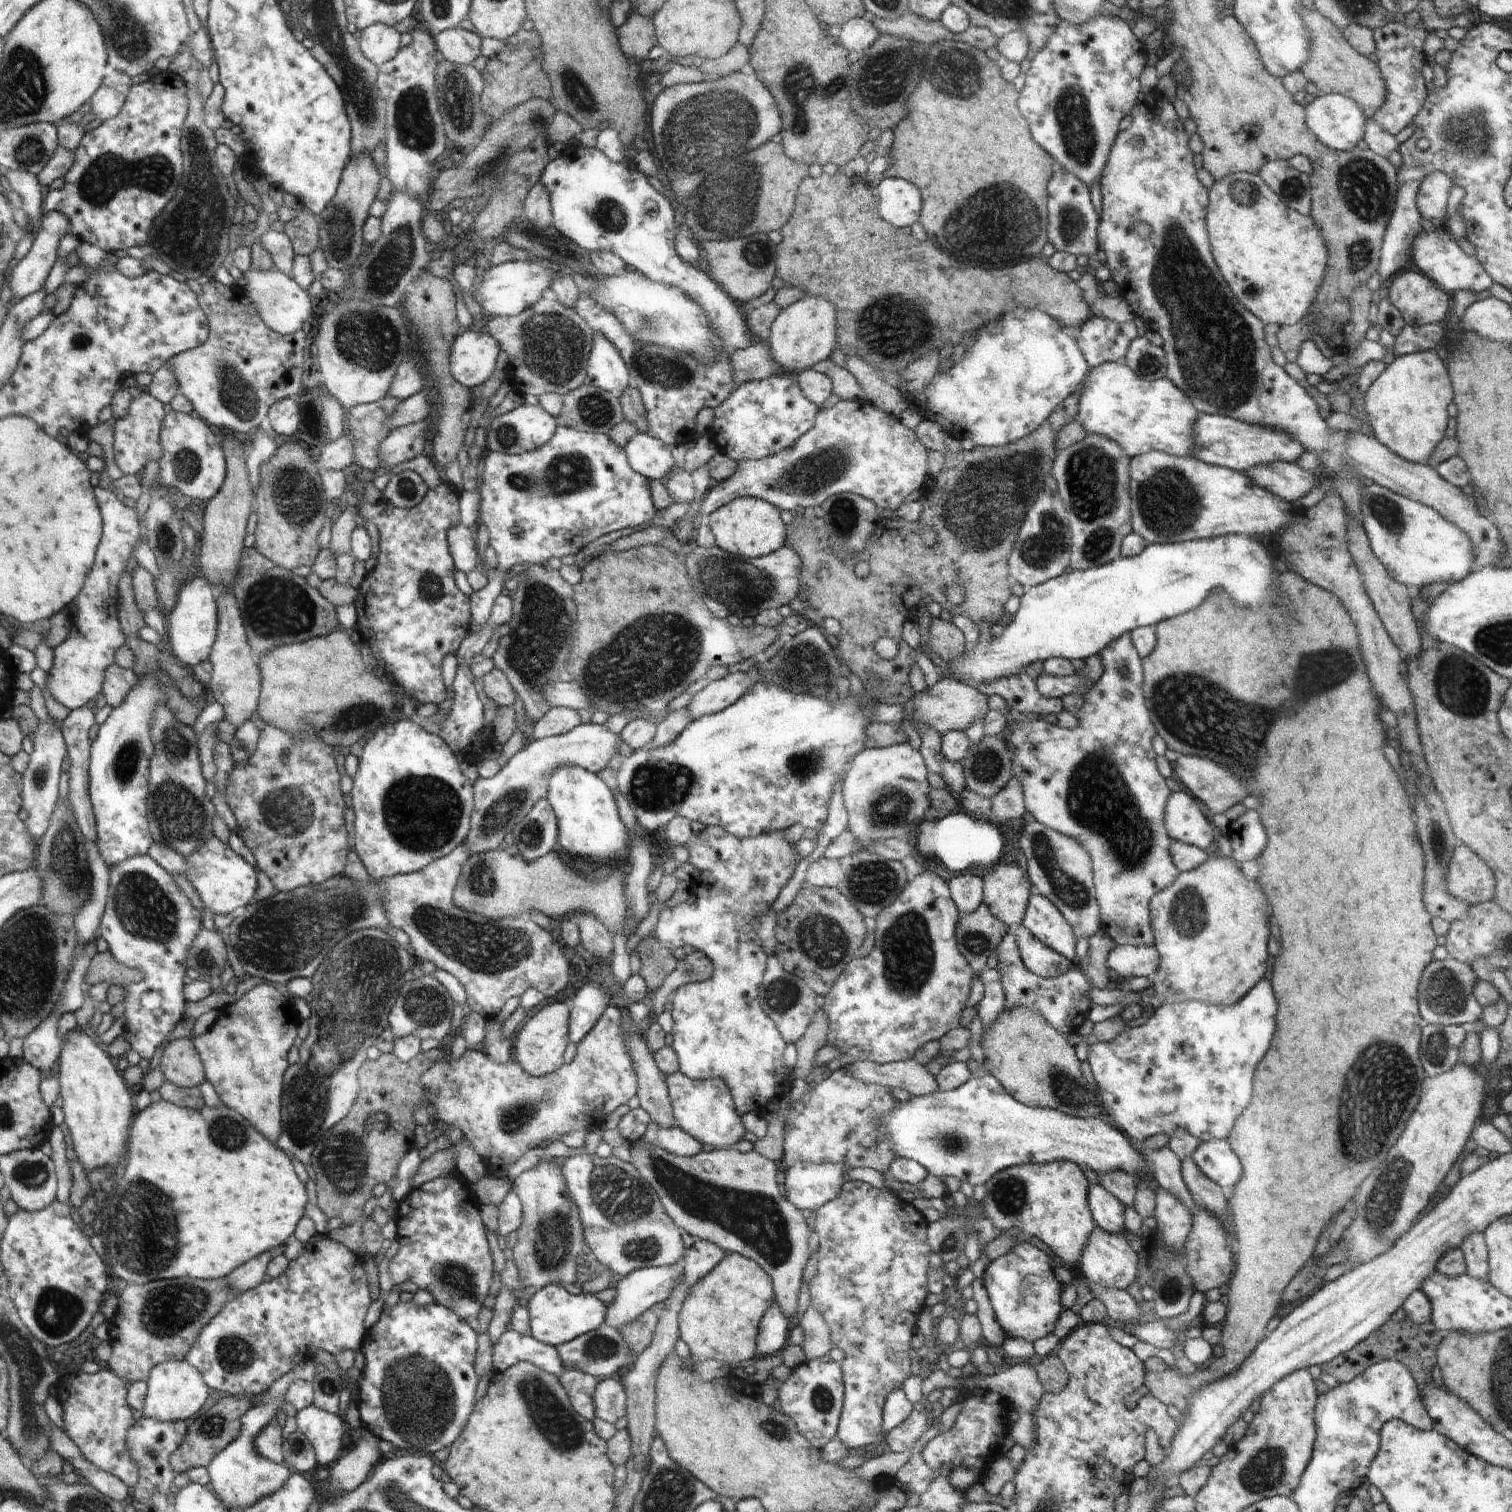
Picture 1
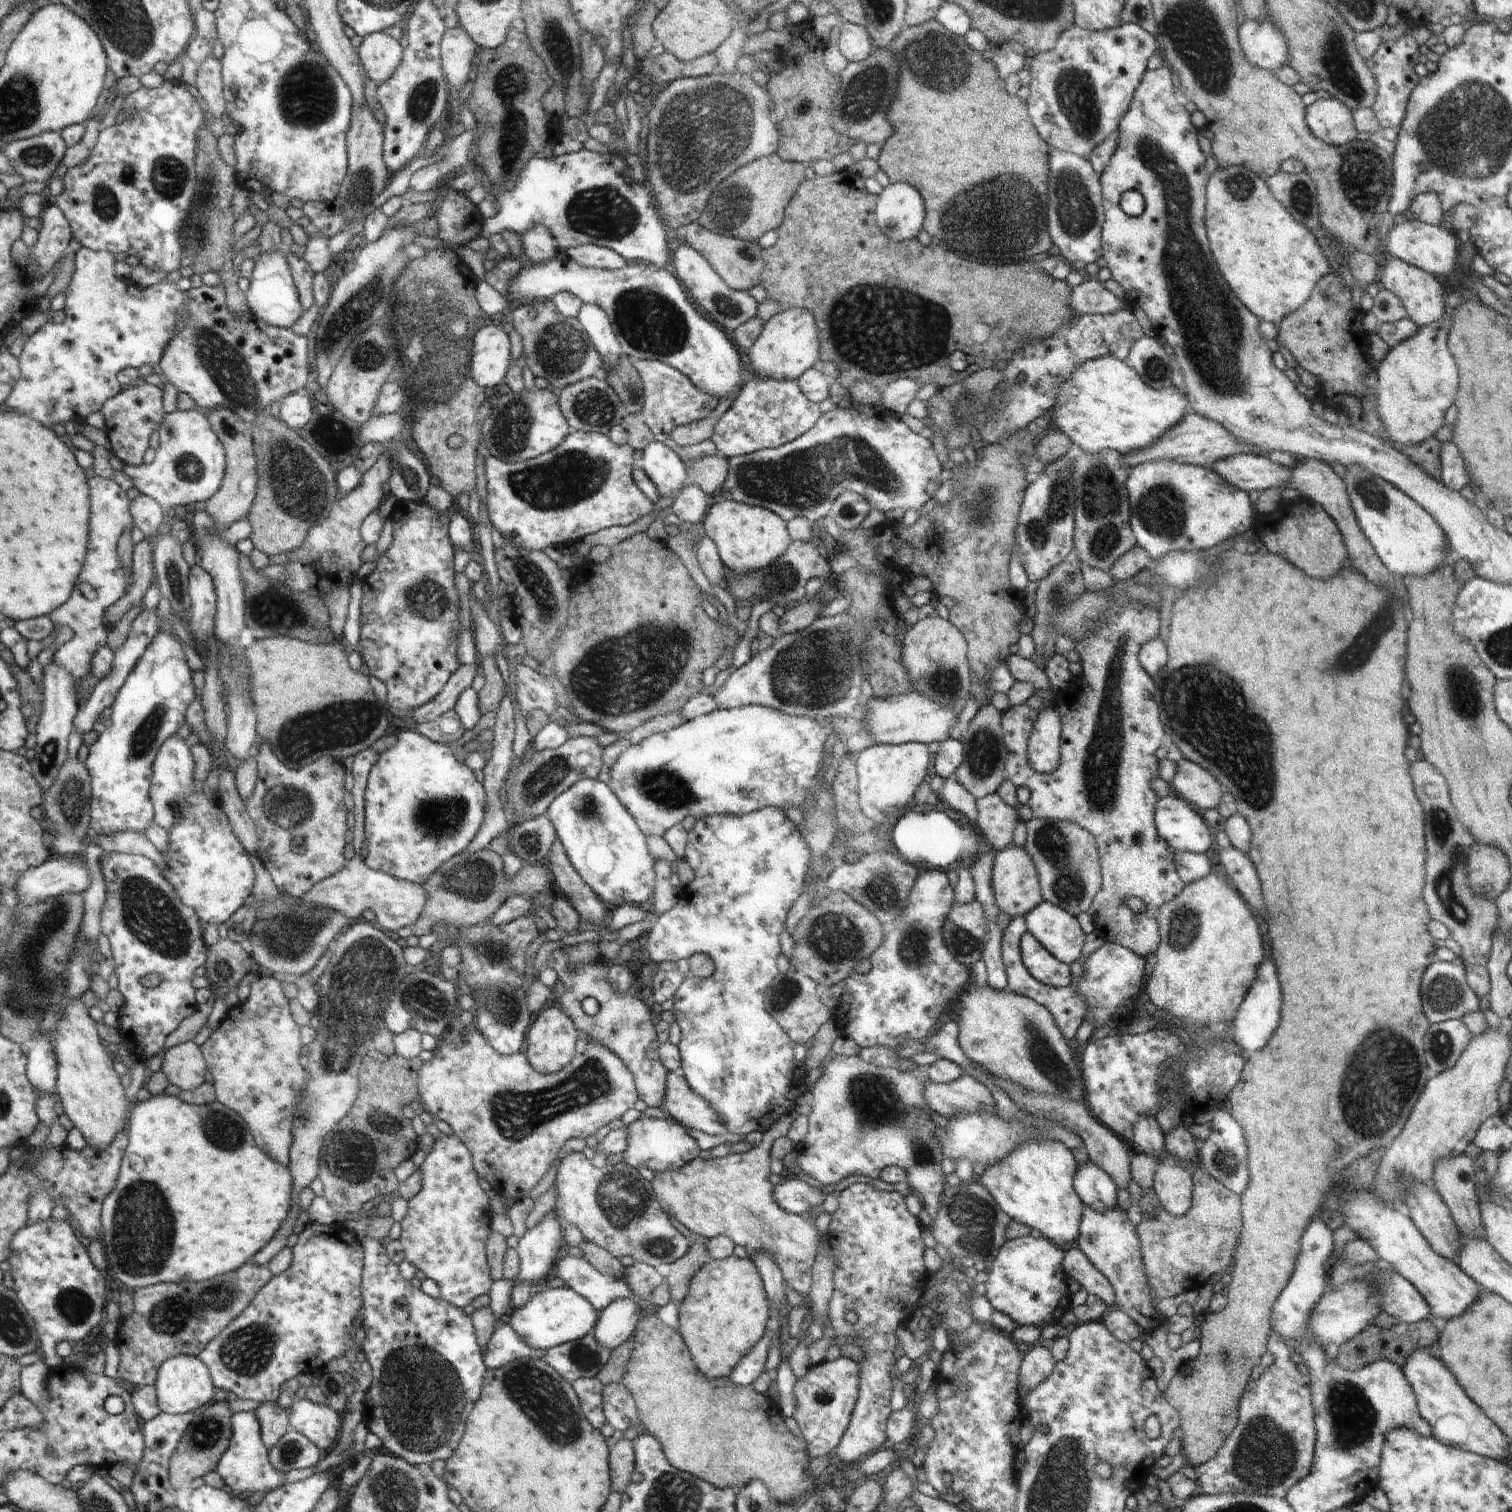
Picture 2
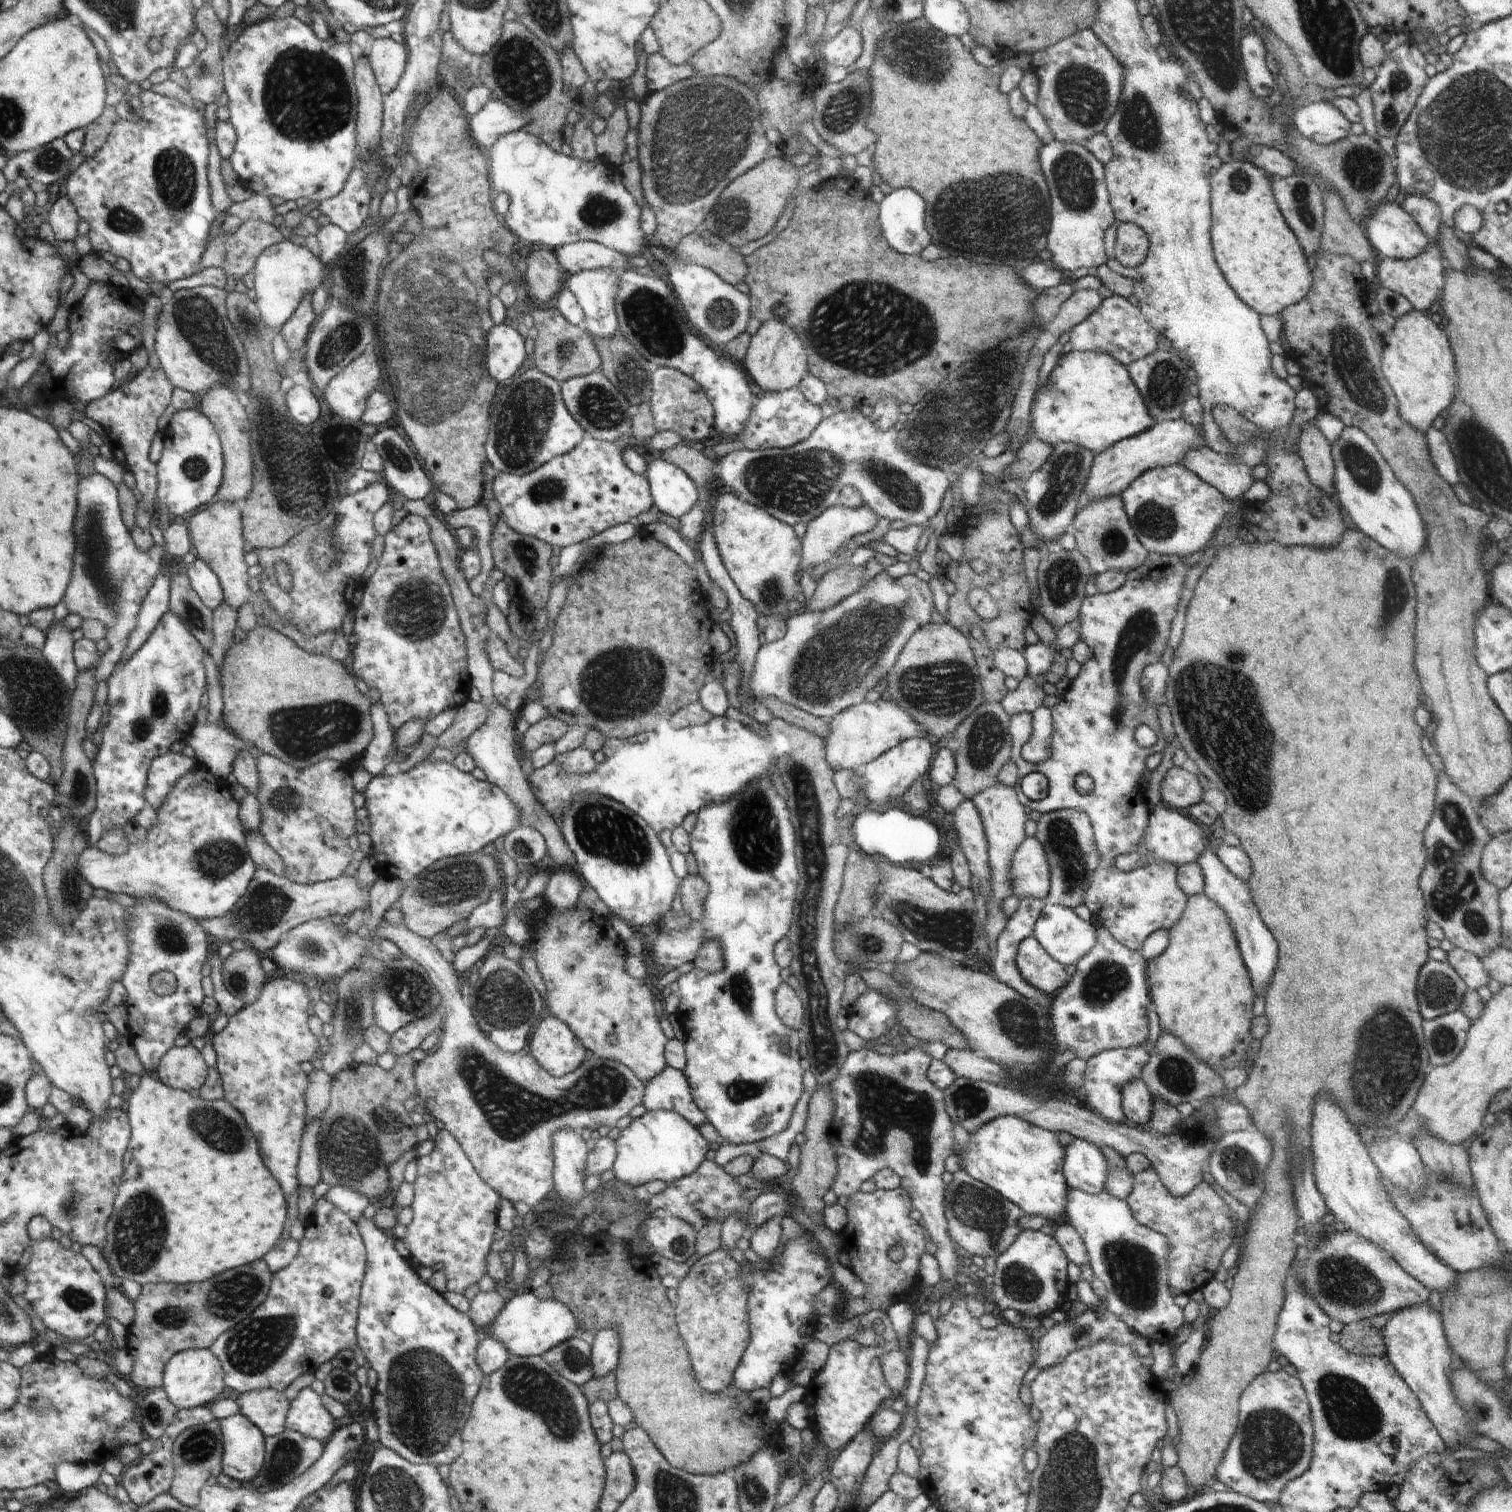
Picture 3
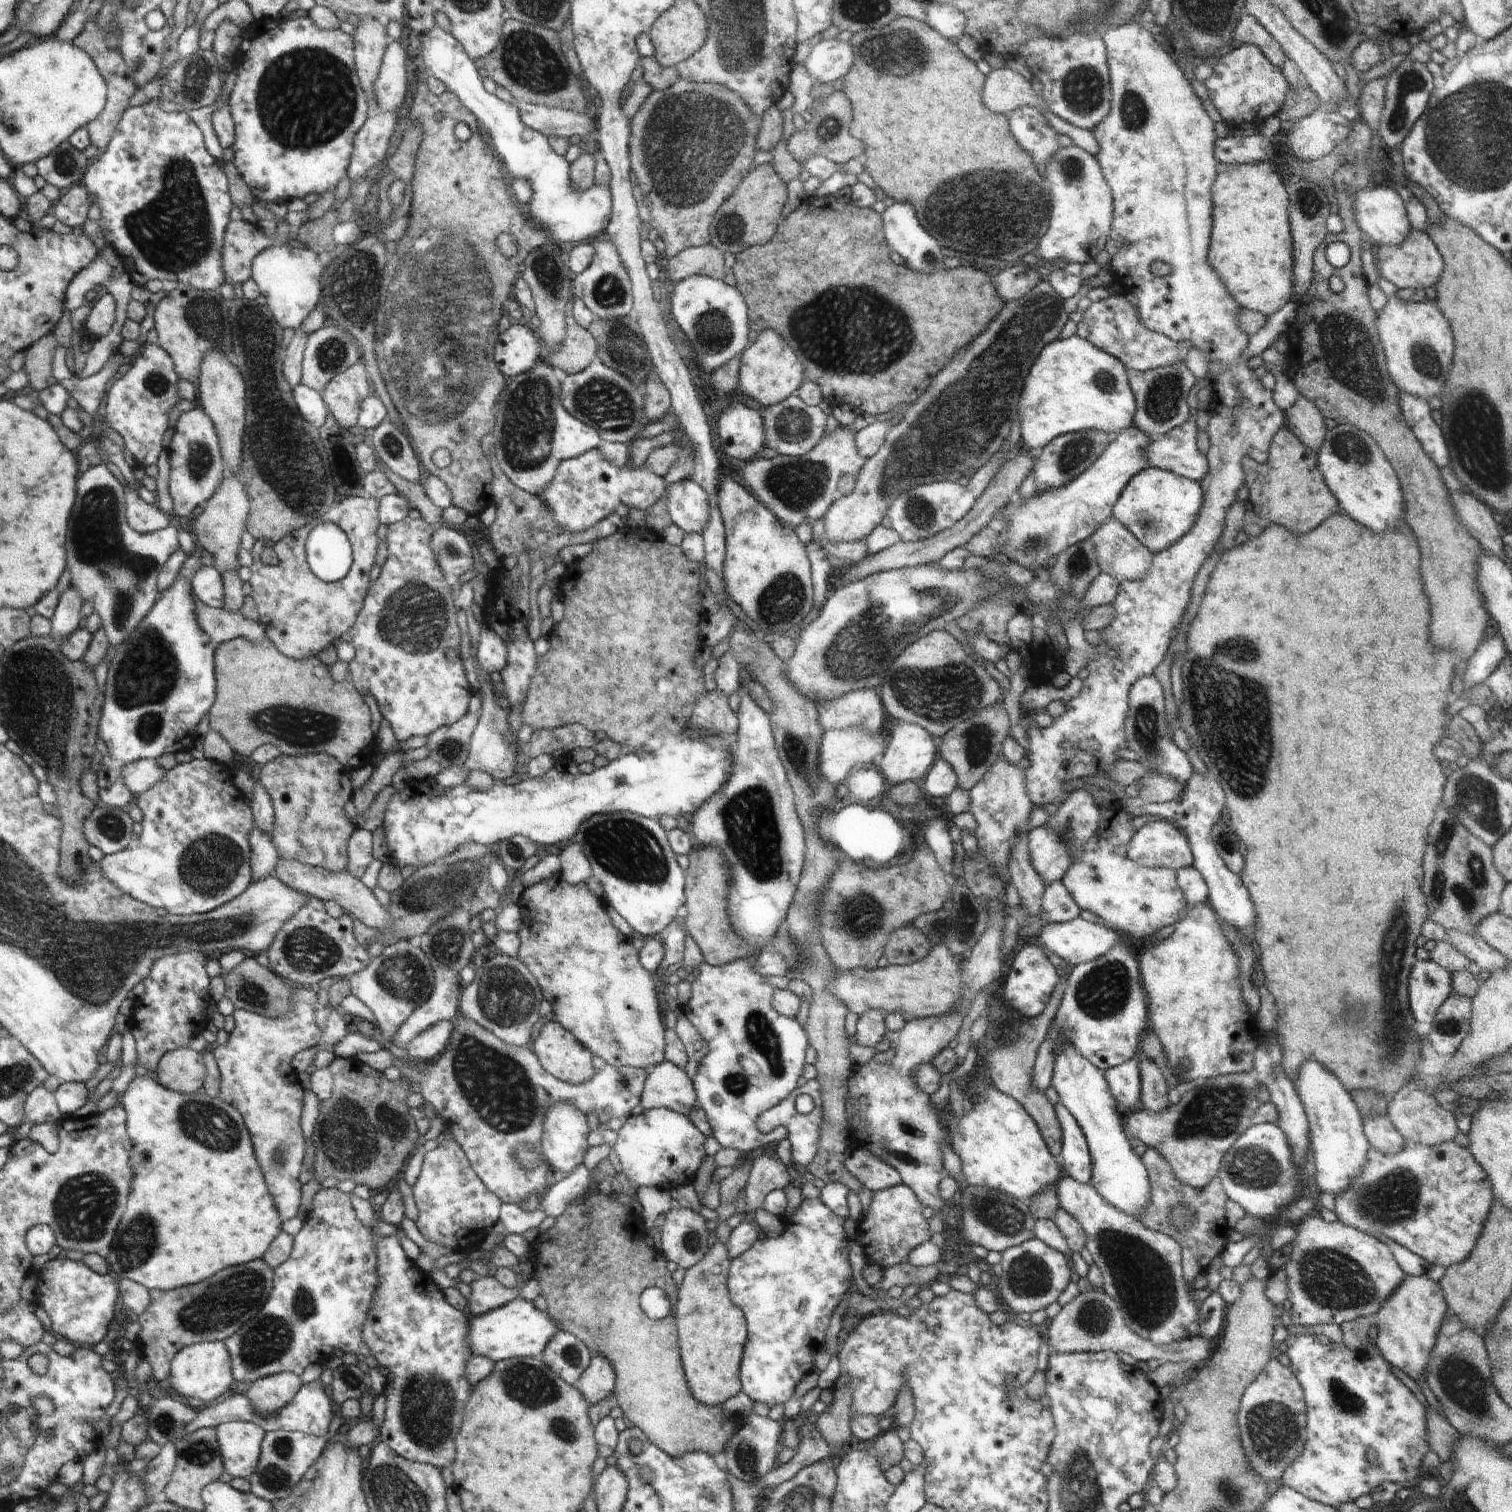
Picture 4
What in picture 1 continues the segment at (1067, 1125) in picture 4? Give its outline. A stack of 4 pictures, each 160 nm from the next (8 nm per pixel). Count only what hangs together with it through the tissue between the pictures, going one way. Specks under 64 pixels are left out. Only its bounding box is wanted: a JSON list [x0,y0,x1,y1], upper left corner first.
[1088,1182,1127,1232]

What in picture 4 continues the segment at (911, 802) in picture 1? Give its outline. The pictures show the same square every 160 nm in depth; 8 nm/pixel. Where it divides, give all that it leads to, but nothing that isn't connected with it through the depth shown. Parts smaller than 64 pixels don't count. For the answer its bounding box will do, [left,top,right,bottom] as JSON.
[876,723,942,785]

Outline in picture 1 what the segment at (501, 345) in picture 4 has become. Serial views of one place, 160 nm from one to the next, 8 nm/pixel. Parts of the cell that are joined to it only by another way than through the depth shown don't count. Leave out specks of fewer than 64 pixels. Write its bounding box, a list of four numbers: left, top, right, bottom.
[451,330,499,389]

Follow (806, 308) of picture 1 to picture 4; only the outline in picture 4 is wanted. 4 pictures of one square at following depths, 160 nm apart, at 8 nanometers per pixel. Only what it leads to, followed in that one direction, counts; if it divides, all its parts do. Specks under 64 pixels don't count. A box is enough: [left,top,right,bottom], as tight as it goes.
[739,330,804,408]

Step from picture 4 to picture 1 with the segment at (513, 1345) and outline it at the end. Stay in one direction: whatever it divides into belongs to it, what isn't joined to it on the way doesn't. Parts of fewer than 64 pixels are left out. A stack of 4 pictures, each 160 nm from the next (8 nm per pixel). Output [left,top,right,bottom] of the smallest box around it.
[528,1285,606,1347]

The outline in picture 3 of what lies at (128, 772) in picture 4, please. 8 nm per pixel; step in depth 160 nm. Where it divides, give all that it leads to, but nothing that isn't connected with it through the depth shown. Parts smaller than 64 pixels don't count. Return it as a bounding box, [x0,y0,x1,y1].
[145,752,199,810]

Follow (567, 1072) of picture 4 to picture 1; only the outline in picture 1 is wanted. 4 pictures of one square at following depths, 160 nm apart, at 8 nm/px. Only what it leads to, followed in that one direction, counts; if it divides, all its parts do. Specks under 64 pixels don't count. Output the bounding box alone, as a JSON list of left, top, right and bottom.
[512,1003,568,1077]

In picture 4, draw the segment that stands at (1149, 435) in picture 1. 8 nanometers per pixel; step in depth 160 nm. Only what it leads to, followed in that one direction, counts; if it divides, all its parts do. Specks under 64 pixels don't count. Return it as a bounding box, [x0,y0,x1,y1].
[1019,335,1136,453]

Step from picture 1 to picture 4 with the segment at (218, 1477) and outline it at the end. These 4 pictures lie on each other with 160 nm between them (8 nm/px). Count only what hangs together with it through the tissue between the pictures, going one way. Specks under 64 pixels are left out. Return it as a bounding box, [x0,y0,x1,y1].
[216,1420,266,1479]

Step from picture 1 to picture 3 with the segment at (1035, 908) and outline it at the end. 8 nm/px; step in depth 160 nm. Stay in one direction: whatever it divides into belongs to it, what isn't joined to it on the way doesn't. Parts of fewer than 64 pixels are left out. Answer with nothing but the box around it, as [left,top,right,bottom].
[1033,903,1097,966]

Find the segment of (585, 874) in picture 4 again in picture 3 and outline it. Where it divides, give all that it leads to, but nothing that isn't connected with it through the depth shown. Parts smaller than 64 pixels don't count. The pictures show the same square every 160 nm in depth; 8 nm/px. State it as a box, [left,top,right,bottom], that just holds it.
[542,869,584,912]

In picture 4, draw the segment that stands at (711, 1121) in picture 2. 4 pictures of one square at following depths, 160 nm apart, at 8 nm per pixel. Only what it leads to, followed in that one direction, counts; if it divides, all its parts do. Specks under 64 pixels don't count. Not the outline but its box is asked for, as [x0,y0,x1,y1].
[642,1062,696,1116]

